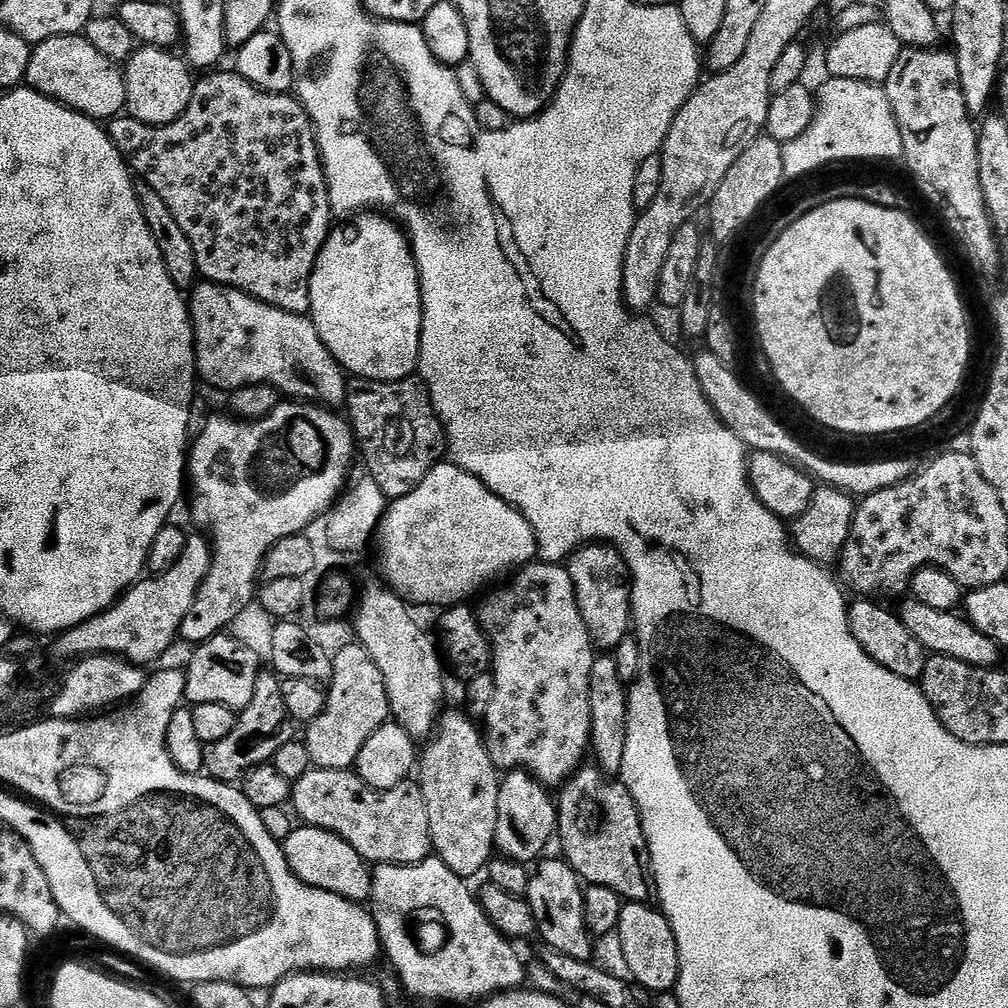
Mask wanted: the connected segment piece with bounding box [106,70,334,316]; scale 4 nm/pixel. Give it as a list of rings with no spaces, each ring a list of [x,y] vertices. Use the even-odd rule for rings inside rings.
[[[216,70],[211,74],[201,75],[204,77],[201,80],[199,77],[195,81],[190,106],[173,124],[147,124],[141,120],[135,120],[133,116],[121,114],[107,125],[107,134],[117,150],[124,155],[124,161],[133,173],[143,183],[158,190],[158,194],[162,194],[162,202],[170,206],[170,214],[178,218],[178,226],[182,226],[186,238],[190,238],[190,246],[194,246],[194,258],[198,258],[198,270],[205,281],[221,284],[227,288],[237,288],[238,291],[256,300],[286,310],[295,316],[308,316],[312,310],[310,306],[312,271],[318,262],[318,254],[324,249],[328,234],[334,227],[334,221],[332,221],[334,213],[328,193],[328,177],[324,174],[324,161],[320,159],[320,145],[316,142],[316,129],[312,127],[308,111],[304,109],[303,104],[295,95],[264,92],[246,78],[242,78],[235,70],[220,71]]]

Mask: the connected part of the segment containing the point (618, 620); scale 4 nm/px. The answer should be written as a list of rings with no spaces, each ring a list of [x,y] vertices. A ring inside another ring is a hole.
[[[585,544],[566,561],[582,622],[590,634],[593,645],[600,650],[615,650],[623,640],[629,639],[632,623],[632,575],[619,550],[611,544]]]

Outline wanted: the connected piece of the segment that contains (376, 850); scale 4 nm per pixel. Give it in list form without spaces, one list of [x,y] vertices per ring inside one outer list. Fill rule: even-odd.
[[[313,767],[294,781],[290,808],[299,819],[301,816],[305,825],[332,831],[344,839],[372,866],[417,864],[433,855],[430,818],[416,782],[378,790],[370,787],[355,771]]]

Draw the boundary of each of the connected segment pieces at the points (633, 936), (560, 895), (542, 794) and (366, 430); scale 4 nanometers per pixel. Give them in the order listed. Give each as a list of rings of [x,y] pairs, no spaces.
[[[625,903],[622,910],[622,918],[618,918],[618,926],[615,935],[620,936],[620,952],[624,955],[624,964],[628,967],[627,975],[639,987],[646,989],[647,992],[659,994],[661,992],[671,992],[680,981],[680,951],[678,942],[674,938],[674,930],[670,926],[668,917],[664,915],[659,907],[652,904],[633,904]]]
[[[544,858],[535,865],[528,877],[528,895],[530,910],[534,910],[536,936],[544,939],[549,948],[562,954],[570,954],[575,960],[591,961],[594,937],[586,926],[584,914],[584,888],[579,876],[563,858],[548,860]]]
[[[523,770],[509,771],[501,779],[498,790],[496,852],[503,859],[528,866],[545,855],[544,847],[551,840],[553,843],[558,832],[558,804],[553,793],[551,796],[548,792],[551,791],[545,785],[539,784],[530,773]]]
[[[419,378],[382,382],[381,380],[353,379],[346,393],[346,419],[352,425],[359,455],[364,456],[367,475],[382,489],[389,502],[402,498],[426,478],[426,474],[445,459],[448,437],[444,434],[444,423],[434,410],[428,387]]]

